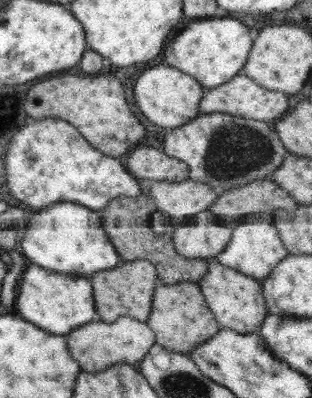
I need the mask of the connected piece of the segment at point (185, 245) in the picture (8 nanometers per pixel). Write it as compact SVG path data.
M194 224L194 226L178 225L172 235L176 253L186 258L213 258L224 251L230 243L231 225Z

